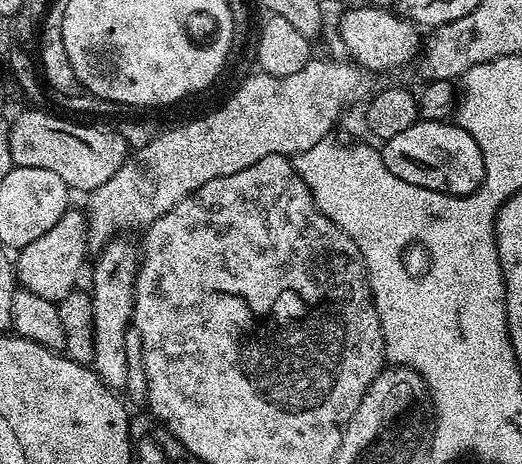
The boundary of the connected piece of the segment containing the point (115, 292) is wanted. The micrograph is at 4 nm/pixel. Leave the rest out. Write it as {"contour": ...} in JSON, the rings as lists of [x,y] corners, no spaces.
{"contour":[[[114,237],[99,250],[92,271],[92,308],[94,309],[94,361],[93,371],[108,388],[120,391],[128,383],[129,358],[126,355],[125,335],[129,332],[132,309],[133,289],[139,267],[137,244],[126,237]]]}

